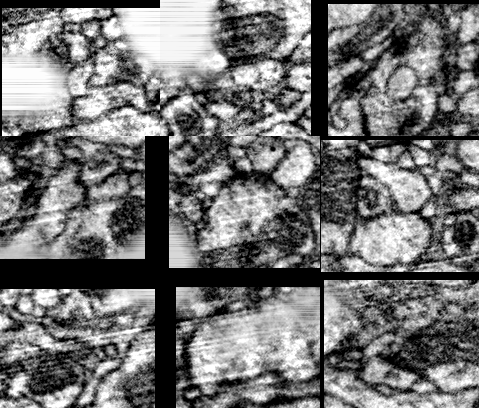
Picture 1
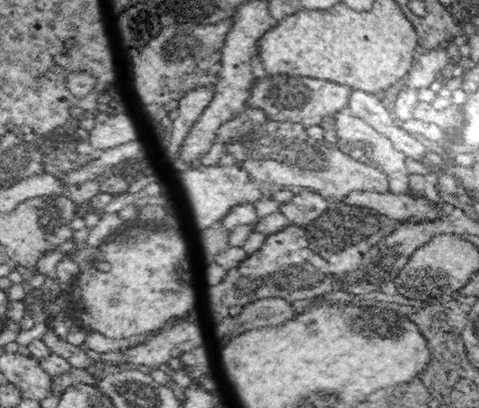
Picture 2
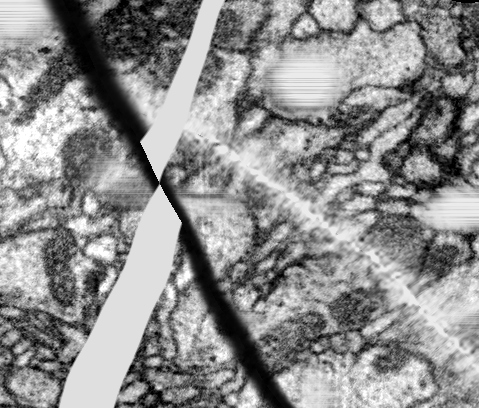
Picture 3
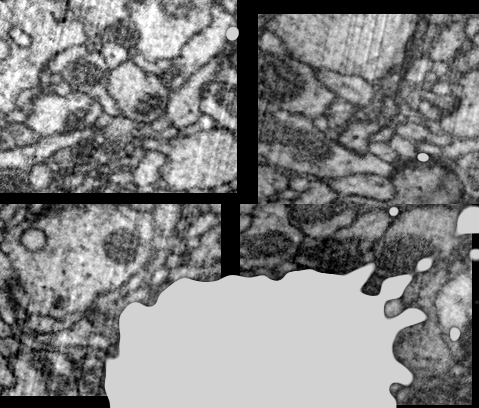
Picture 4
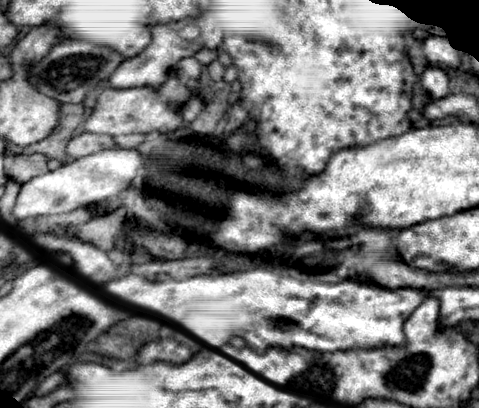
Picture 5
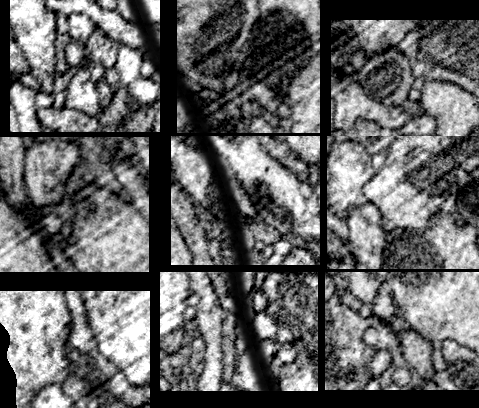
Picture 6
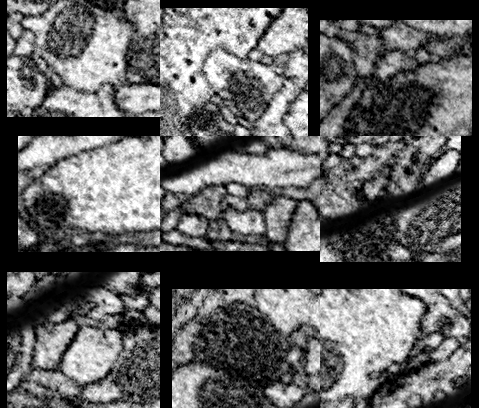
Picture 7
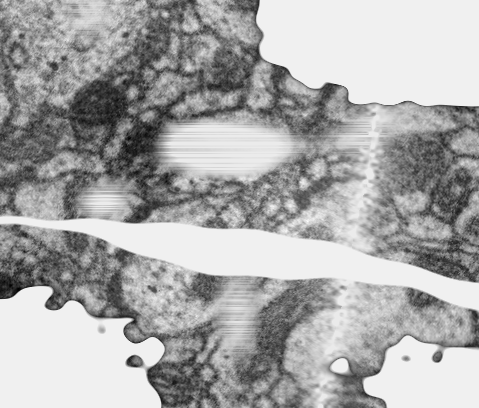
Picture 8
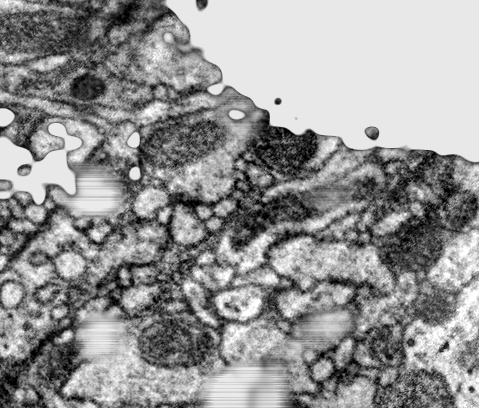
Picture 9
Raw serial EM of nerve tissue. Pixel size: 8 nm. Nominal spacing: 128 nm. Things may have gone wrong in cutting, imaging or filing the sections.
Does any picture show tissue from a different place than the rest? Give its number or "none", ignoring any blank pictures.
5

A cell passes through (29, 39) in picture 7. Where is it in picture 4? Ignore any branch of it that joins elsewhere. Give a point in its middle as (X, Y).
(115, 54)

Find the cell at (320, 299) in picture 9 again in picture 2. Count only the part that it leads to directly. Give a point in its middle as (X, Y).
(123, 129)

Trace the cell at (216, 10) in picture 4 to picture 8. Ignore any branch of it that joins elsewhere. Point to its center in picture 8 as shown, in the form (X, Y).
(262, 93)

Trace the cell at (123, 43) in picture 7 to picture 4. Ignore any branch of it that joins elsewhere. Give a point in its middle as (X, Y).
(171, 14)

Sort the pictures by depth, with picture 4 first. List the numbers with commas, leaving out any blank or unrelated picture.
4, 2, 8, 3, 1, 9, 6, 7

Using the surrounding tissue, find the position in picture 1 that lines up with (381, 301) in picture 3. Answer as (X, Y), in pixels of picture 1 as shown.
(312, 232)

